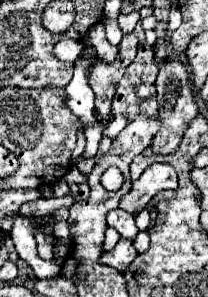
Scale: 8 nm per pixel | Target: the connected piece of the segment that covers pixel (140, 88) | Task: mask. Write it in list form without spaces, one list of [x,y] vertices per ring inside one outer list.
[[[140,46],[134,62],[126,68],[122,80],[116,86],[116,94],[112,98],[112,116],[124,116],[128,122],[132,122],[136,114],[156,118],[156,76],[158,66],[154,62],[154,48]]]

